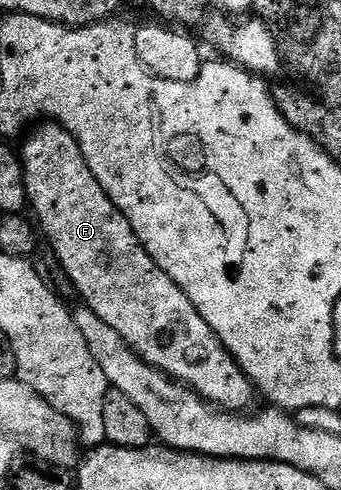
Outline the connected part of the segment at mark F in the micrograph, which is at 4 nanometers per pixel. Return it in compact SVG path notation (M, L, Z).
M54 122L36 123L30 132L31 137L21 147L29 208L39 219L42 239L47 239L64 274L79 291L80 301L105 326L113 326L149 366L193 389L222 411L246 413L257 397L255 385L221 346L209 322L197 314L193 302L185 298L185 290L149 258L145 246L133 234L129 218L113 206L93 178L93 170L89 170L73 134Z

